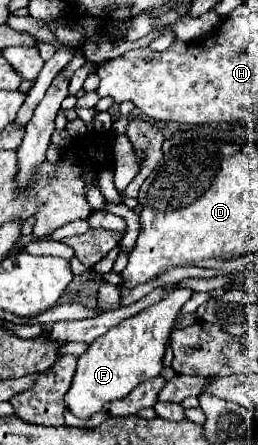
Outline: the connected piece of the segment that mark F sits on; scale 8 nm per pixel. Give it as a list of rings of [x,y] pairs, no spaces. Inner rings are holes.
[[[175,289],[167,293],[159,303],[145,311],[121,321],[105,335],[97,337],[89,349],[79,357],[73,385],[65,395],[65,403],[75,417],[87,419],[93,413],[103,411],[113,399],[121,399],[131,393],[139,383],[157,377],[163,369],[163,355],[169,345],[169,335],[181,307],[191,299],[191,289]]]

